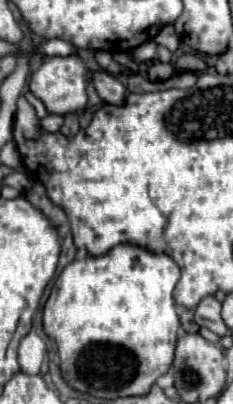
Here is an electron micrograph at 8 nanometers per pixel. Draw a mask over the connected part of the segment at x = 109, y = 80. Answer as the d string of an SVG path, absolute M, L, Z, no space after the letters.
M96 72L92 76L92 80L94 80L94 88L96 88L98 96L106 104L122 106L122 102L126 100L126 86L116 76L112 76L108 72Z

